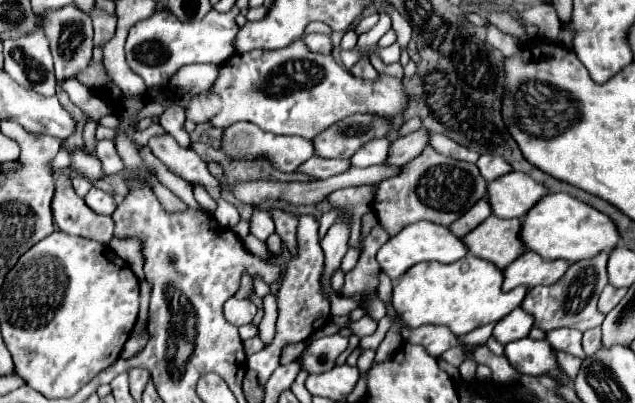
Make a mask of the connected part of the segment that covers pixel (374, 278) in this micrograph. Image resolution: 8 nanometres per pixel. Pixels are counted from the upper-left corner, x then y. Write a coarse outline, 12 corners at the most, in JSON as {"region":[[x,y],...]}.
{"region":[[380,226],[346,274],[344,294],[378,288],[376,252],[390,236]]}

